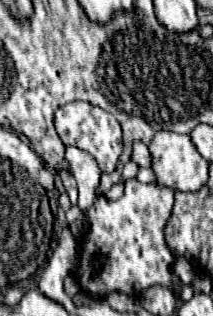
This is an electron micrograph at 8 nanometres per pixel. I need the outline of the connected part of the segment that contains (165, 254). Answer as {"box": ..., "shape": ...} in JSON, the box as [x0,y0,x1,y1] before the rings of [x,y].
{"box":[78,180,180,296],"shape":[[[126,180],[126,192],[116,202],[108,202],[104,196],[98,196],[94,206],[84,212],[88,218],[88,234],[78,256],[80,286],[92,296],[106,296],[110,292],[124,292],[128,296],[140,296],[146,288],[154,284],[180,290],[180,280],[172,272],[174,254],[168,250],[164,242],[164,224],[170,218],[172,204],[174,204],[174,190],[158,186],[158,184],[140,184],[138,180]]]}

